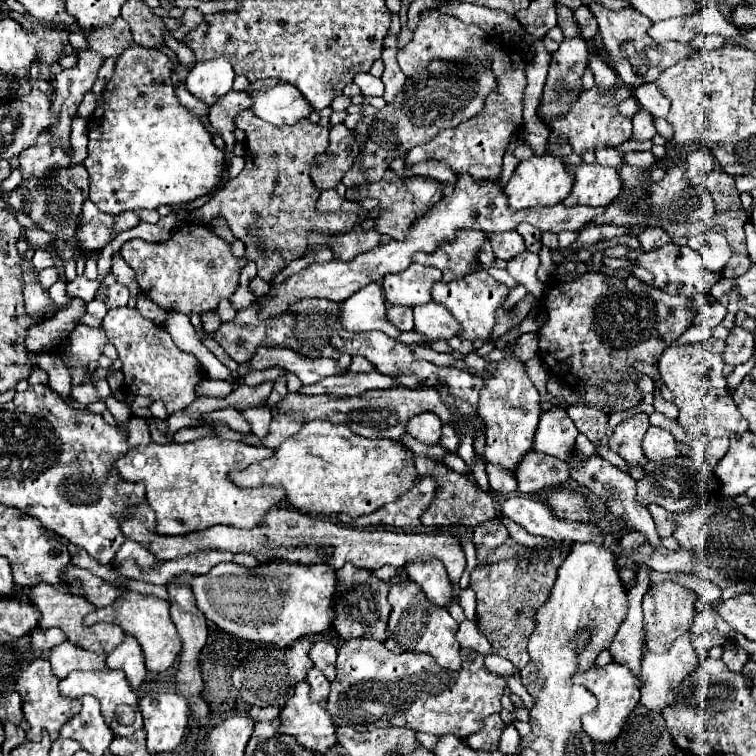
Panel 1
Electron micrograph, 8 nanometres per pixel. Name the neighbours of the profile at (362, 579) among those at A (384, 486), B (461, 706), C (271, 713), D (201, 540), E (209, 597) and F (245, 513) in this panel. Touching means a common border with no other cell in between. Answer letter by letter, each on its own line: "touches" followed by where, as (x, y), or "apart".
A: apart
B: touches (363, 637)
C: apart
D: touches (354, 565)
E: touches (333, 617)
F: apart

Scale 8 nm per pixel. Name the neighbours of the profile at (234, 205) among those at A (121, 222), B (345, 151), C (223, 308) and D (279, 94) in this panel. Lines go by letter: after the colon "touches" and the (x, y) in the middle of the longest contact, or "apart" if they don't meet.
A: apart
B: touches (314, 160)
C: apart
D: touches (275, 124)

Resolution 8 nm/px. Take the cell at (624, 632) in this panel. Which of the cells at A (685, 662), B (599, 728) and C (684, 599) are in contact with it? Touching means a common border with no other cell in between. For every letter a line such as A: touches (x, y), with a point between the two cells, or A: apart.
A: touches (640, 663)
B: touches (627, 666)
C: touches (642, 620)

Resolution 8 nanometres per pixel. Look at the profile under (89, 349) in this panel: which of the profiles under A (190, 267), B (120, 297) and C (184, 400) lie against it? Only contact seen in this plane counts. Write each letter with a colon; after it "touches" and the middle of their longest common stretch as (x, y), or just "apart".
A: apart
B: apart
C: touches (105, 333)

